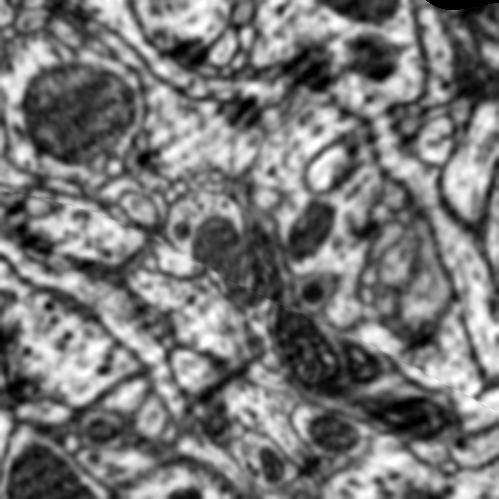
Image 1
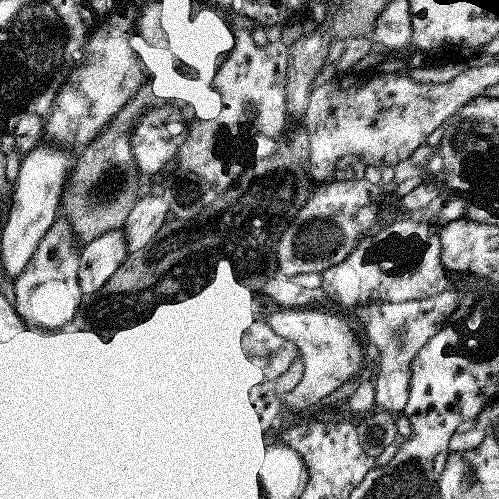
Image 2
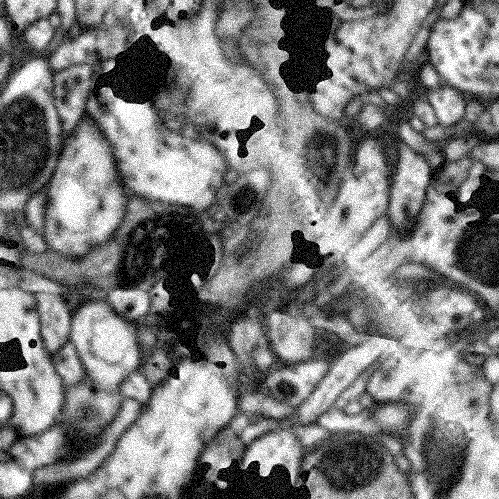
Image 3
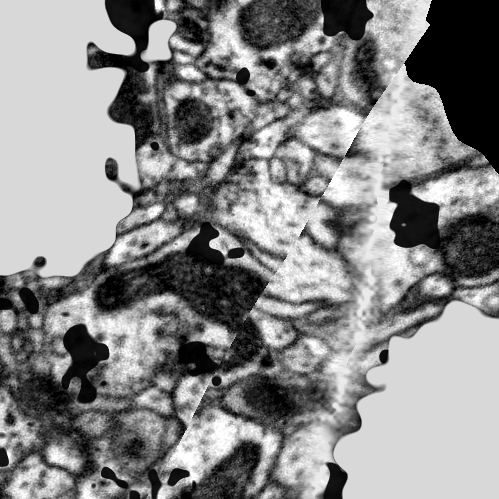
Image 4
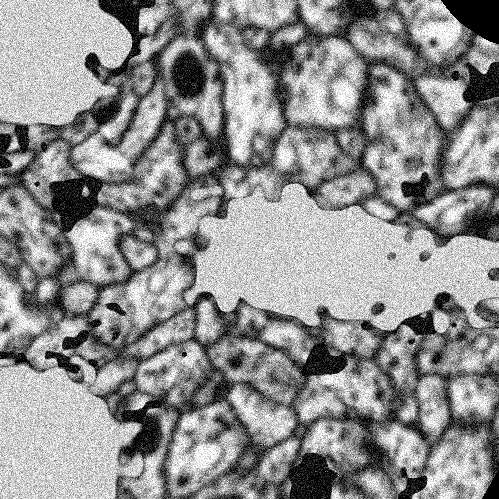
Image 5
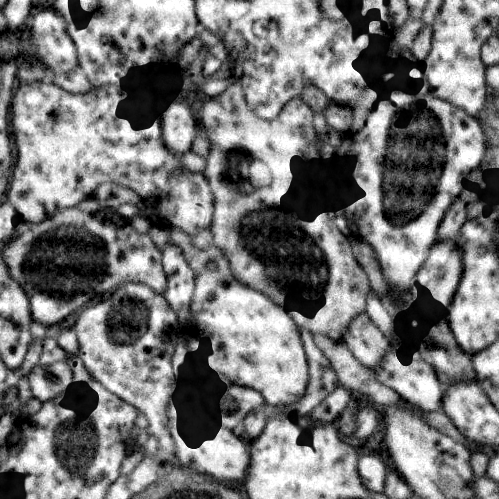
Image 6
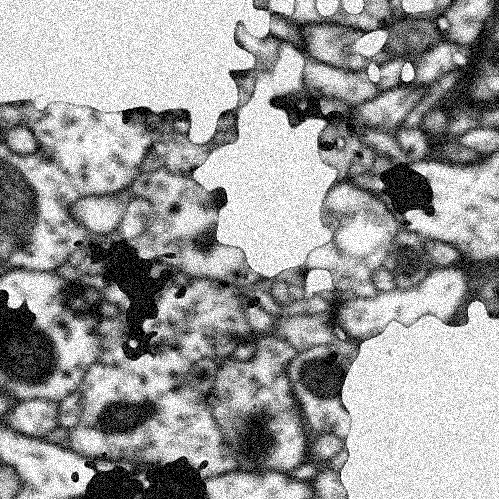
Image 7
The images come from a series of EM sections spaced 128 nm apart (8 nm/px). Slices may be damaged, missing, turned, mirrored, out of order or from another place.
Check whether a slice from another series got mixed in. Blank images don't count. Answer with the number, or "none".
5

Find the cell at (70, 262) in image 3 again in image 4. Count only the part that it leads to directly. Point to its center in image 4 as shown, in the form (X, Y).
(289, 400)

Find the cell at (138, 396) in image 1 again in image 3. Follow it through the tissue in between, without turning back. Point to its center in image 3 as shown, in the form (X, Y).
(491, 249)

